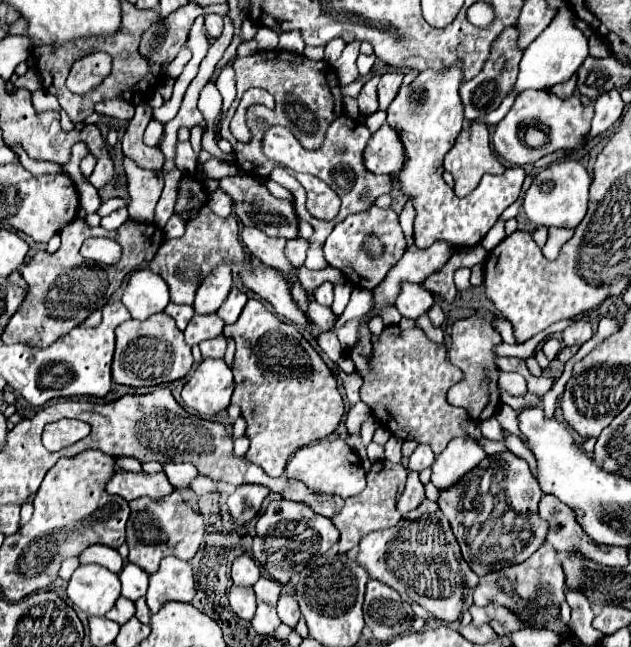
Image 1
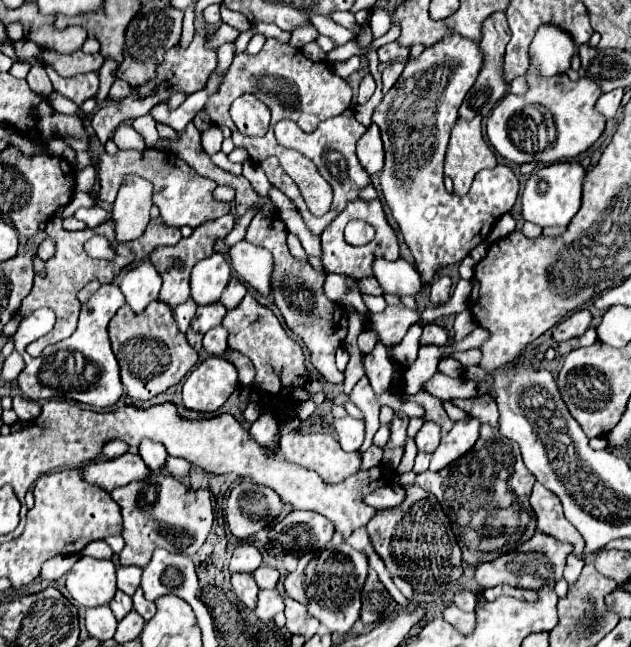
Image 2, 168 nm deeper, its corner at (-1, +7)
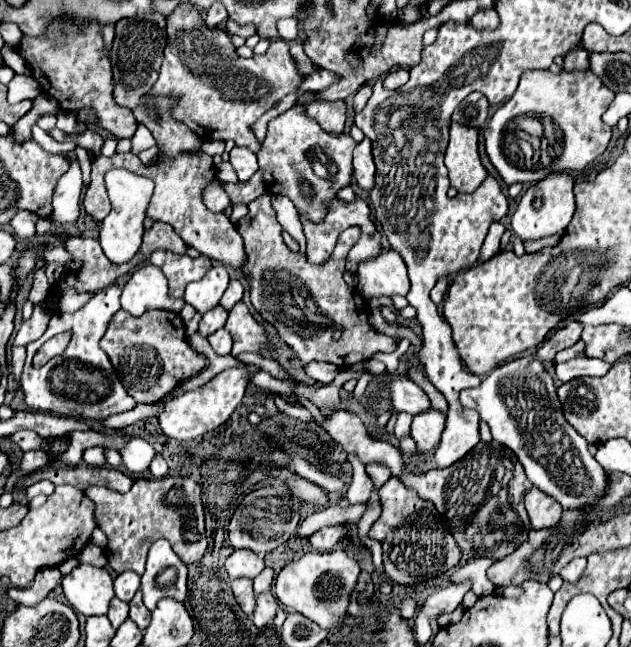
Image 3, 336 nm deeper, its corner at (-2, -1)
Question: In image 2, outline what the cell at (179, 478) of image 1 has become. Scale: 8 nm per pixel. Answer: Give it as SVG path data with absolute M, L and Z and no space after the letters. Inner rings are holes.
M143 439L139 443L139 457L143 459L143 463L147 463L147 467L161 469L163 463L165 463L165 459L167 459L167 451L165 451L165 447L161 443Z

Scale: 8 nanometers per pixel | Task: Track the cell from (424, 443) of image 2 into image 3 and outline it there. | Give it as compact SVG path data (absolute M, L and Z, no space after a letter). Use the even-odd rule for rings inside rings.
M430 409L428 413L418 413L412 421L412 439L418 445L418 451L434 451L436 445L440 443L440 435L444 431L444 421L446 415Z

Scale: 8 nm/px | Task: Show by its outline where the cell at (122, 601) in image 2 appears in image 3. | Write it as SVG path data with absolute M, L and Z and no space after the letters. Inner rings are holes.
M114 597L114 599L112 599L112 603L110 603L108 619L110 619L112 627L114 627L114 629L118 629L118 627L128 619L128 603L124 603L124 601L120 601L118 597Z

